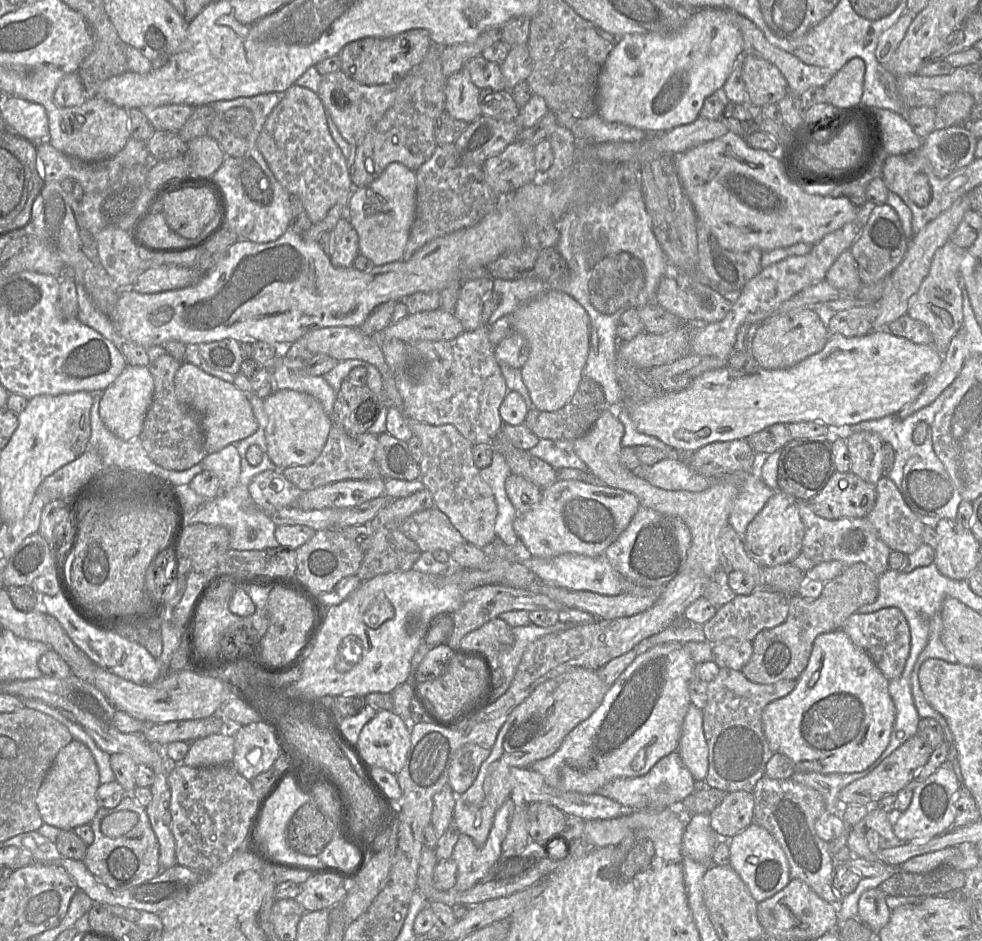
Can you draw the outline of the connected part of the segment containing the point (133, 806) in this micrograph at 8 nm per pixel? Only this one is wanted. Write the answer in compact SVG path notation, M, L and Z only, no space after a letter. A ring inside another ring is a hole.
M126 794L115 808L99 808L90 827L94 834L94 841L87 846L83 863L94 878L108 888L117 891L127 890L144 884L161 874L159 842L152 829L146 808L141 807L131 794ZM120 811L136 813L138 823L128 833L118 838L109 838L102 833L101 822L106 816Z

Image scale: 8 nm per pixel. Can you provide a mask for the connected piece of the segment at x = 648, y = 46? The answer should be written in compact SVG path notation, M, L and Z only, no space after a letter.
M721 8L694 9L684 25L672 34L627 34L619 38L598 78L597 114L607 122L622 123L647 134L666 133L695 121L705 99L722 88L735 61L744 55L743 38L732 21L731 11Z

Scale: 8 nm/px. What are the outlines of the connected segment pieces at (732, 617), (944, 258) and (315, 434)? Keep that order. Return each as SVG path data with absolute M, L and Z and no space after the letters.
M758 588L750 595L736 595L733 600L717 609L715 615L701 626L705 641L714 645L728 638L752 642L762 630L781 625L788 615L788 598L769 588Z
M948 240L938 248L928 275L923 280L908 308L907 315L923 322L933 336L933 347L944 355L953 336L963 326L963 297L959 286L959 267L965 249Z
M275 390L264 400L264 410L268 417L265 428L267 451L277 468L281 470L314 462L321 454L332 427L332 420L320 401L294 390Z

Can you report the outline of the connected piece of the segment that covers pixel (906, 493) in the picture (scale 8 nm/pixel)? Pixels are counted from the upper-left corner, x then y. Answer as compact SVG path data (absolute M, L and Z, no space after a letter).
M953 385L947 387L930 405L918 410L905 419L897 415L888 415L876 420L863 421L855 425L828 427L831 442L835 438L846 440L859 431L877 434L884 443L890 444L895 452L895 461L888 474L900 491L909 509L926 526L936 529L941 519L956 520L958 506L962 497L953 484L944 465L936 456L932 443L932 425L936 414L945 400L953 393Z

